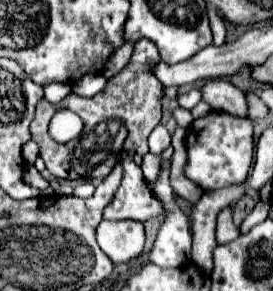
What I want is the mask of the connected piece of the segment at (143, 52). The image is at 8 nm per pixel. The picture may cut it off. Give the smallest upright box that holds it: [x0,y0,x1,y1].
[30,40,162,180]

